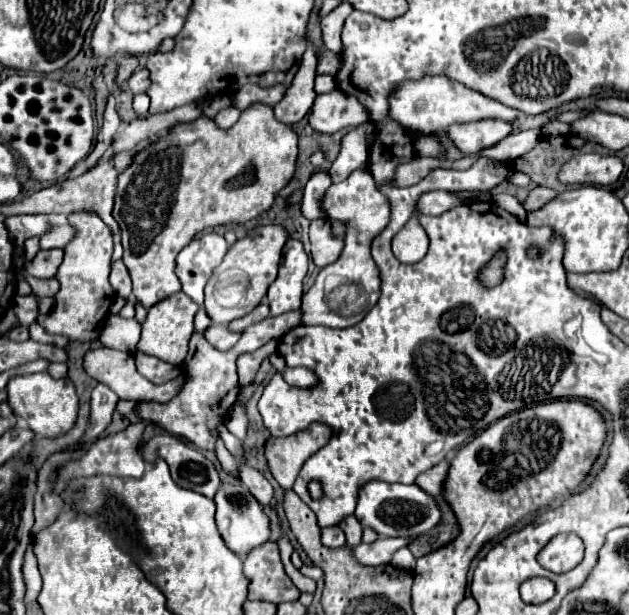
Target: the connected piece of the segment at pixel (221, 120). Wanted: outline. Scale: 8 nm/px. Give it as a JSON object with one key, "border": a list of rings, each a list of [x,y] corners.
{"border":[[[230,105],[228,109],[222,109],[222,111],[216,115],[214,123],[216,123],[220,129],[228,131],[228,129],[238,121],[238,117],[240,117],[240,111],[238,111],[234,105]]]}

